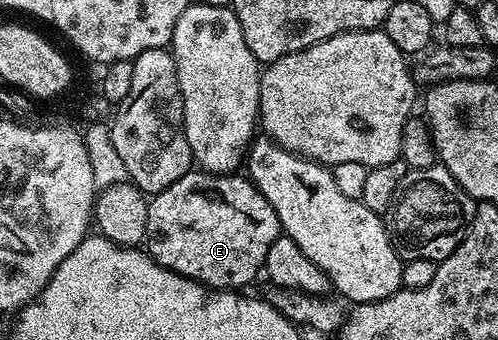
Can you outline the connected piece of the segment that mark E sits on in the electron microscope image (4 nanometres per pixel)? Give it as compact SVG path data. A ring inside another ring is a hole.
M191 170L163 192L149 197L144 248L161 268L195 280L205 288L242 290L265 269L268 250L281 232L282 223L276 210L272 210L268 198L245 175Z

